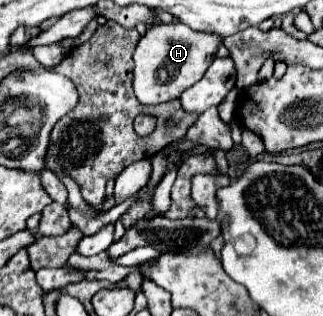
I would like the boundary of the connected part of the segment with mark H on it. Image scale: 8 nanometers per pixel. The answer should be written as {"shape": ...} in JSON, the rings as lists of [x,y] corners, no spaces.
{"shape":[[[184,23],[148,25],[134,51],[134,95],[142,105],[158,105],[178,99],[182,91],[202,79],[202,73],[214,61],[222,39],[216,33],[198,33]]]}

